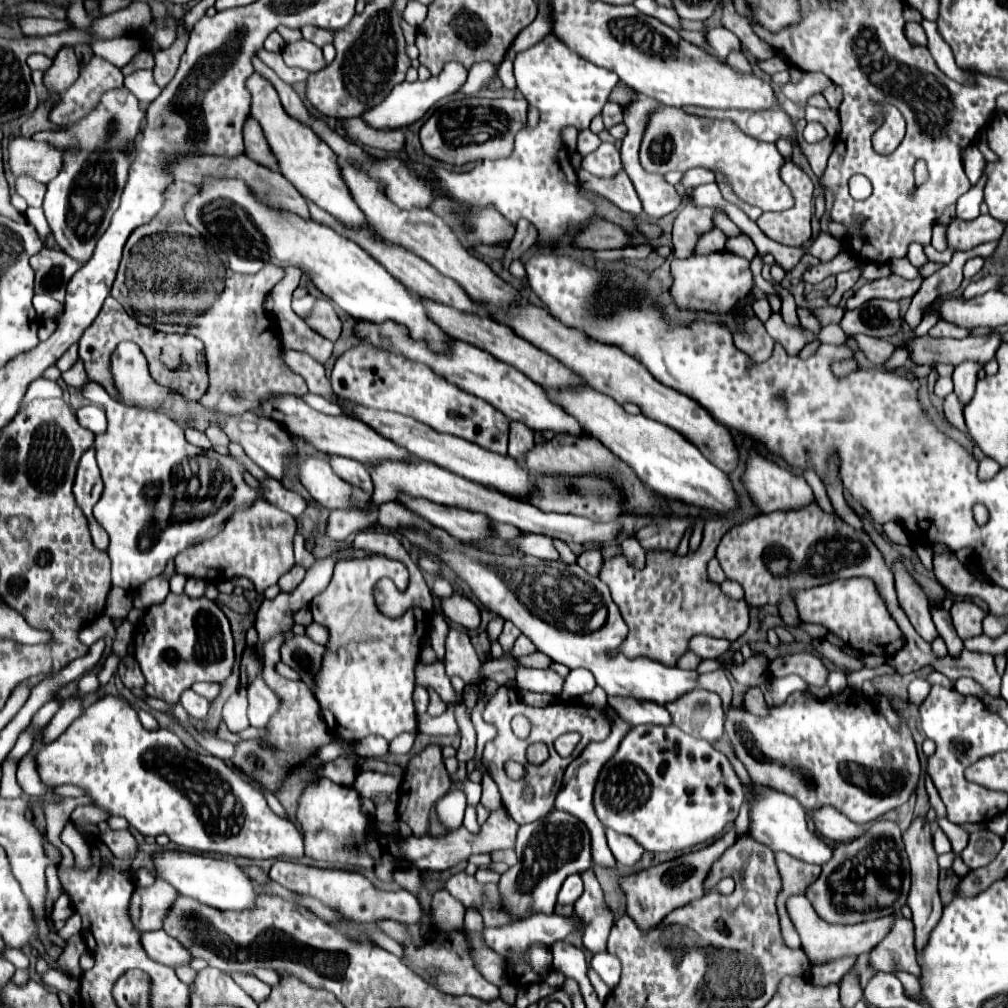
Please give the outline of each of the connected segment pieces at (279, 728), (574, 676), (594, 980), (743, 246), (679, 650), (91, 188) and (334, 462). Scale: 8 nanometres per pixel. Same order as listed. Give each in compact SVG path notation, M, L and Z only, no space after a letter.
M273 637L269 643L265 643L263 649L263 659L265 659L265 669L263 669L263 679L267 681L267 685L279 695L283 707L281 711L271 717L271 725L267 725L267 741L277 745L279 751L265 751L257 745L255 739L251 741L243 741L235 753L235 757L231 759L235 767L239 767L247 777L257 777L269 791L275 791L283 779L283 775L297 763L309 759L309 755L325 743L331 743L331 731L327 727L327 723L321 717L321 709L319 703L315 701L315 697L311 697L307 685L303 681L291 681L281 677L279 673L275 673L275 665L281 661L279 655L279 647L281 647L281 639Z
M575 669L569 671L569 675L563 681L563 689L561 689L561 699L575 699L583 693L589 693L595 687L595 679L591 677L591 673L587 673L587 669Z
M589 969L589 979L591 979L591 985L595 987L595 991L597 991L597 995L599 995L599 999L601 1001L605 1001L605 997L609 995L609 987L607 985L603 985L603 981L599 979L599 975L593 971L593 969Z
M737 235L737 237L729 237L725 243L725 251L731 251L739 257L745 257L747 261L751 261L757 255L757 249L753 245L753 241L747 235Z
M709 521L703 531L701 547L695 553L675 557L671 551L653 551L647 553L647 565L641 571L633 569L623 555L605 561L599 579L609 585L613 601L629 625L629 635L618 651L625 655L645 655L673 667L687 651L689 639L697 633L729 641L735 641L745 633L749 625L747 603L743 599L727 599L719 585L707 581L705 573L709 559L715 557L715 549L729 527L729 521Z
M121 87L105 91L95 109L79 121L61 129L39 131L32 136L33 140L49 143L63 153L59 175L47 183L43 211L55 241L67 255L81 263L87 263L97 239L107 231L115 209L119 207L119 197L133 161L133 143L141 131L143 117L145 113L141 113L137 97L133 97L129 89Z
M333 455L329 463L331 463L333 471L339 477L343 477L343 481L347 481L367 493L373 493L373 481L371 481L371 475L363 463L347 459L347 457L337 457L337 455Z

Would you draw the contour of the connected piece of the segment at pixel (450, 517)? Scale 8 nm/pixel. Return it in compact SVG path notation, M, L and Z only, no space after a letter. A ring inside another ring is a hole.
M397 497L407 505L407 509L419 513L423 519L431 521L435 527L445 529L449 535L463 539L463 541L479 541L491 537L487 533L487 523L489 519L481 513L473 513L467 509L457 509L457 507L445 507L437 505L433 501L421 499L421 497Z

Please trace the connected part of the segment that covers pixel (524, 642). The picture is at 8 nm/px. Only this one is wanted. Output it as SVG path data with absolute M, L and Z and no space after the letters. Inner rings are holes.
M521 635L521 637L515 641L515 645L513 645L513 649L511 649L509 655L513 655L513 657L521 657L521 655L529 655L529 653L533 653L533 651L537 651L537 649L535 649L535 645L531 643L531 639Z

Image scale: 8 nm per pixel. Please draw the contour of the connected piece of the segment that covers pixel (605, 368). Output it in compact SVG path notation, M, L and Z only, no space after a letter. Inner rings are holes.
M523 305L519 309L517 307L515 309L501 309L501 311L495 311L493 317L499 323L505 323L511 329L515 329L517 335L521 335L527 341L535 343L545 353L553 355L563 365L567 365L571 371L575 371L579 377L583 377L585 383L589 383L595 391L599 391L603 395L609 395L619 405L635 403L645 417L655 419L655 421L659 421L663 425L669 425L671 429L677 429L691 443L699 445L701 453L709 461L713 461L715 465L719 465L719 469L723 469L725 473L733 473L735 471L735 467L739 463L739 451L737 451L737 445L735 445L731 433L727 431L727 427L723 427L721 423L717 423L691 397L687 397L683 393L677 393L675 389L669 389L669 387L661 385L647 371L647 367L641 361L637 361L635 357L623 353L615 345L605 345L605 343L593 341L587 335L583 335L583 331L579 331L579 329L571 329L571 327L563 325L561 321L557 321L555 317L551 317L551 313L547 309L543 309L543 307Z

